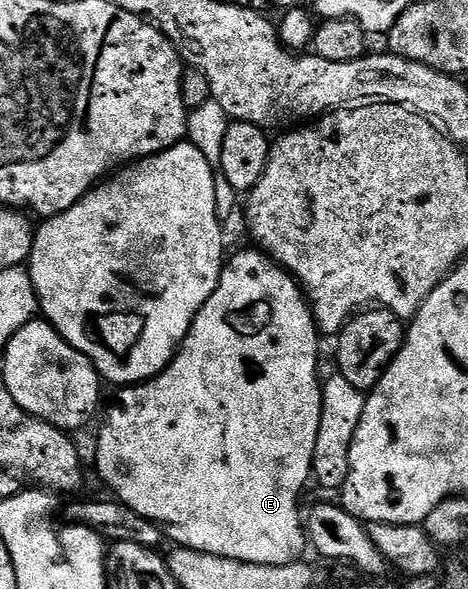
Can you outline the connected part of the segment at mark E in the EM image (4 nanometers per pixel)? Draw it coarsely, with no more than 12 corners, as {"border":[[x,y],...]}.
{"border":[[226,260],[95,463],[172,544],[289,565],[323,416],[311,305]]}

